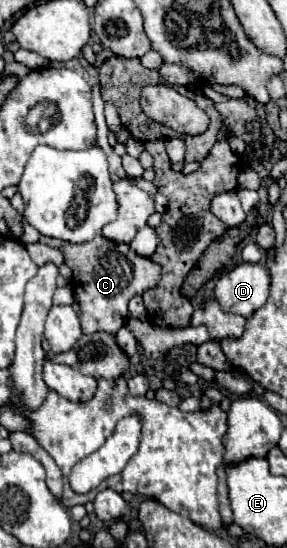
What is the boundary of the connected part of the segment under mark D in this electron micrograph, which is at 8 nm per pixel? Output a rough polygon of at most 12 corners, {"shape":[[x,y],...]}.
{"shape":[[242,263],[214,287],[222,309],[250,317],[270,291],[260,263]]}

